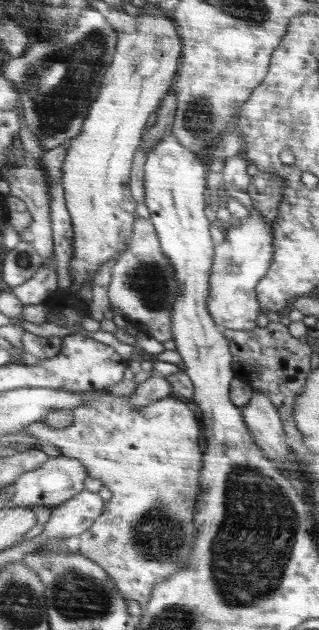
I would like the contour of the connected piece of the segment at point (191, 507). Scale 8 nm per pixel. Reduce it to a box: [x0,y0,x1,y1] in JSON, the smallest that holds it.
[22,394,205,609]

